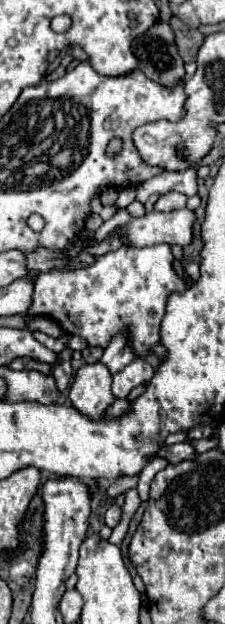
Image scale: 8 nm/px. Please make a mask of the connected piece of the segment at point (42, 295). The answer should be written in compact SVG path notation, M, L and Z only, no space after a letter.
M123 245L117 251L95 257L93 265L81 269L51 269L33 277L33 295L31 295L31 315L49 317L59 323L65 335L79 335L91 347L105 349L117 333L125 333L127 341L133 345L135 357L147 357L157 353L159 359L167 357L167 349L159 339L159 325L165 315L165 305L171 293L183 293L185 281L173 269L171 245L151 245L151 247L133 247Z

